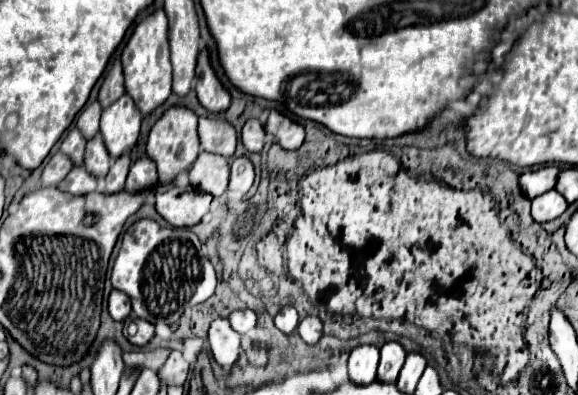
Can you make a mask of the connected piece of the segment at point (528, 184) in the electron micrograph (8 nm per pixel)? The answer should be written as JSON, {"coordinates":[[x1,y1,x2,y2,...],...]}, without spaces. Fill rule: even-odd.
{"coordinates":[[544,166,540,170,524,172,518,176,520,190,528,198,536,198,536,196,540,196,540,194,544,194,556,186,556,174,558,174,556,166]]}

